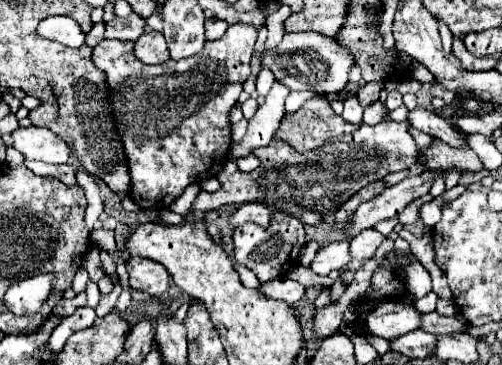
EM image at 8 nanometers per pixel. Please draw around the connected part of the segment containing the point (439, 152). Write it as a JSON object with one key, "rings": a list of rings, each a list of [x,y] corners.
{"rings":[[[433,140],[429,148],[419,150],[419,164],[427,166],[429,170],[453,170],[459,168],[477,172],[483,168],[481,160],[471,148],[451,148],[449,144],[443,144],[443,140]]]}

